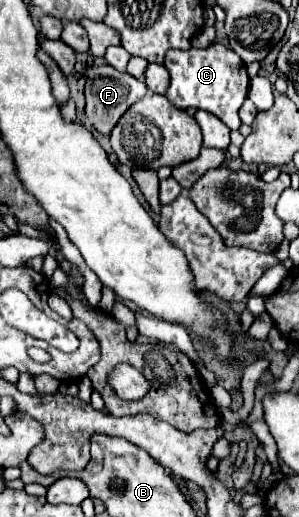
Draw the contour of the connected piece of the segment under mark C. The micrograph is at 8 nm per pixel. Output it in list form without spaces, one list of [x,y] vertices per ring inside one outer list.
[[[214,42],[208,48],[190,48],[190,50],[168,50],[164,58],[164,66],[170,72],[170,88],[166,92],[166,98],[180,110],[206,110],[218,116],[230,130],[238,130],[240,118],[238,110],[246,100],[248,90],[248,72],[244,62],[240,62],[240,56]]]

